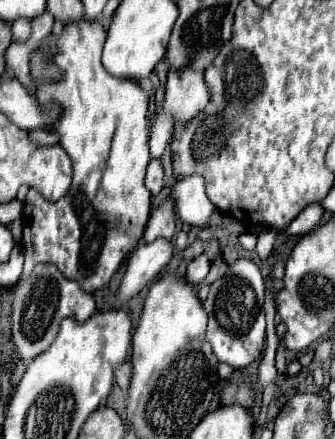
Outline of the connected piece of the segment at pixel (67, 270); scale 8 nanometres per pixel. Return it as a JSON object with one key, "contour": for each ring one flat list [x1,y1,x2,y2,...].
{"contour":[[79,21,77,25,65,25,61,37,53,37,57,53,51,55,51,61,59,65,65,77,57,83,41,81,37,85,37,97,43,105,61,103,63,115,53,123,53,129,61,137,63,149,73,161,73,183,69,195,57,203,49,203,39,193,27,193,23,219,25,219,25,265,21,279,27,279,35,263,53,263,65,277,81,283,81,289,93,293,105,287,113,273,119,269,121,261,135,249,141,241,149,213,151,213,151,193,145,187,145,171,151,161,149,155,149,93,133,79,113,77,105,71,101,63,101,51,107,31,101,23]]}

